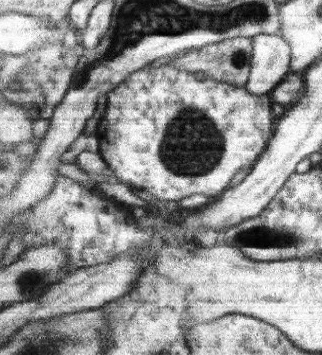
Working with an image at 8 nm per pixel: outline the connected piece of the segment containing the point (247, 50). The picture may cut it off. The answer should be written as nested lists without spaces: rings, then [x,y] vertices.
[[[237,37],[202,49],[193,49],[172,60],[187,71],[200,72],[215,80],[245,86],[251,81],[255,39]]]

